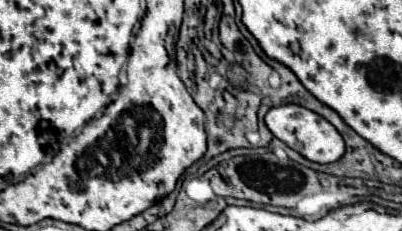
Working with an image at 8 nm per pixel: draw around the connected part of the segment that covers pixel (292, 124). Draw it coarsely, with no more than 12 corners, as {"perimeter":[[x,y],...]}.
{"perimeter":[[300,105],[272,107],[276,139],[314,163],[344,155],[344,139]]}

